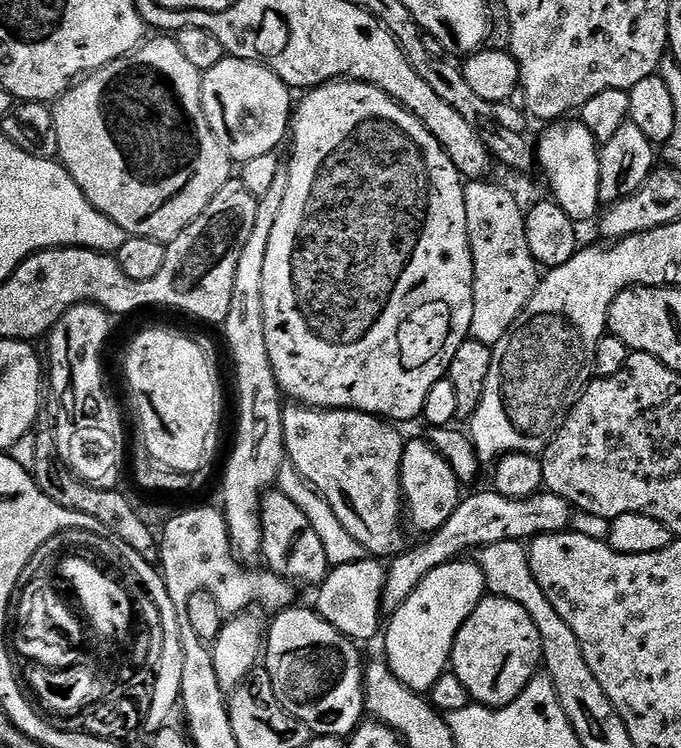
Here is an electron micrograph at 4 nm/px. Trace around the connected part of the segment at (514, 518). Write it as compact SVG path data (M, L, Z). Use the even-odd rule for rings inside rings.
M495 490L476 492L473 496L465 495L454 514L450 514L444 525L425 539L428 540L425 544L420 544L417 548L409 547L387 565L388 578L384 583L384 594L380 603L383 615L392 617L404 605L406 598L414 594L414 590L422 582L422 578L430 574L430 570L453 563L465 555L467 548L479 550L507 540L528 542L535 537L545 536L548 532L569 531L573 524L572 503L547 490L535 492L526 500L511 500Z

